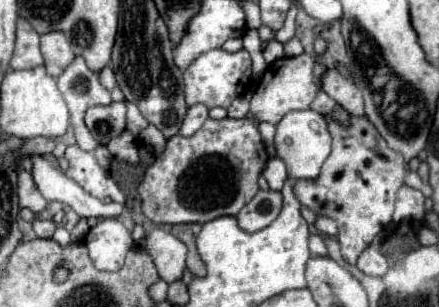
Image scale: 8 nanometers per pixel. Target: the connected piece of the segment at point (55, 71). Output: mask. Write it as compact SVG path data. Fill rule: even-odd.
M50 31L48 35L40 35L40 51L44 57L44 67L52 77L58 77L74 59L72 47L66 41L64 33L60 31Z

